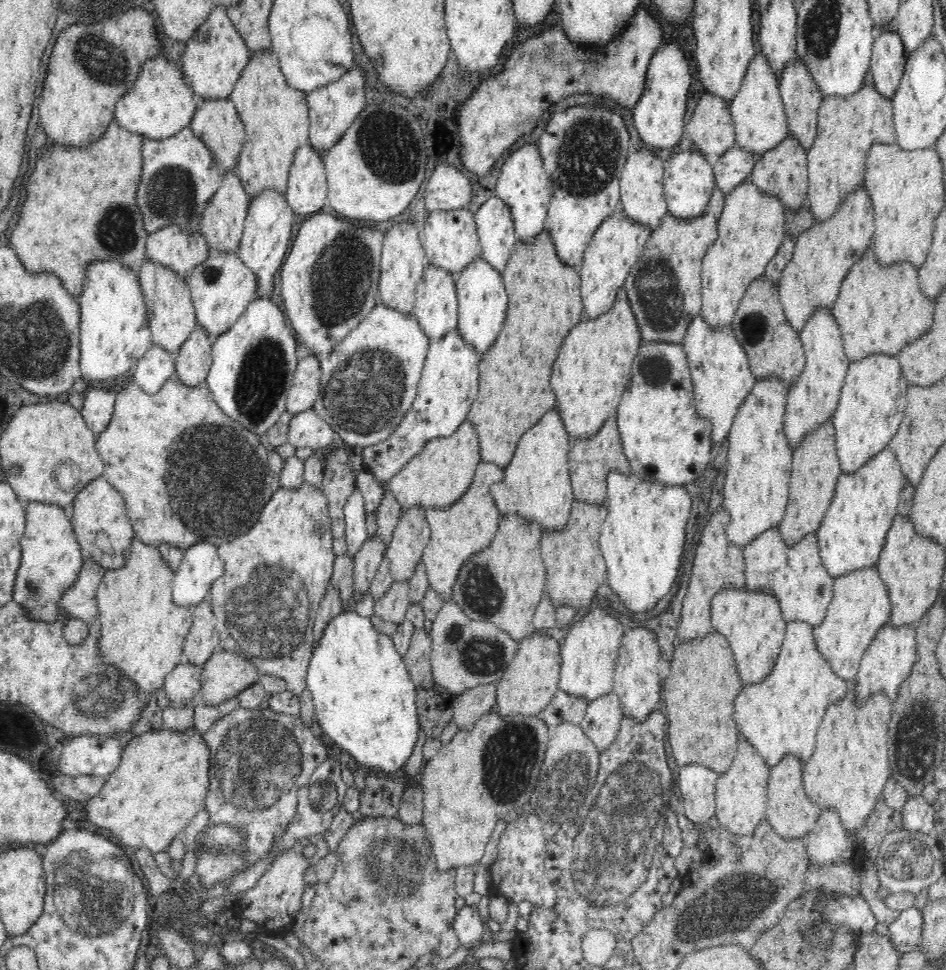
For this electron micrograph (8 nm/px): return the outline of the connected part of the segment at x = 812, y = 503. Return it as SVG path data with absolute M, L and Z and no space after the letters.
M832 419L820 430L812 432L800 442L793 451L791 478L788 490L788 504L781 524L778 526L783 540L788 546L798 544L810 532L817 532L824 514L834 498L836 484L841 474L839 458L836 452L835 428Z

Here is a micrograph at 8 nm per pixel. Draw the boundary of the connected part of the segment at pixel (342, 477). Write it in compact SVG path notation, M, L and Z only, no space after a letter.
M347 446L332 451L325 458L327 463L323 468L323 492L328 499L331 531L333 534L332 557L347 553L345 541L345 516L344 506L348 497L356 490L354 474L347 464L350 454L354 451Z

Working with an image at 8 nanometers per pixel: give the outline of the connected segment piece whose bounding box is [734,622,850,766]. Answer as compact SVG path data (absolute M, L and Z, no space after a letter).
M804 622L786 626L786 640L768 680L752 684L736 698L736 728L750 742L768 766L776 766L786 754L794 754L804 764L814 752L814 738L820 720L830 704L845 698L850 683L834 676L828 662L816 650L813 627Z

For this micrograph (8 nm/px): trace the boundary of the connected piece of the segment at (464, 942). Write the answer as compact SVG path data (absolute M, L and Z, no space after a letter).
M465 905L460 909L452 926L460 944L469 950L473 950L477 943L488 936L486 923L482 923L477 905Z

